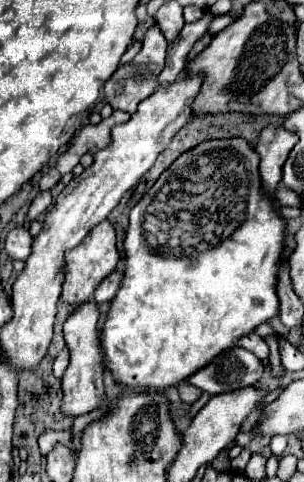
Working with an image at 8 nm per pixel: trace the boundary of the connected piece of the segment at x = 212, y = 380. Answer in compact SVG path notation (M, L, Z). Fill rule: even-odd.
M243 347L227 349L209 365L189 377L189 383L209 395L227 393L233 389L253 387L263 377L263 361Z

